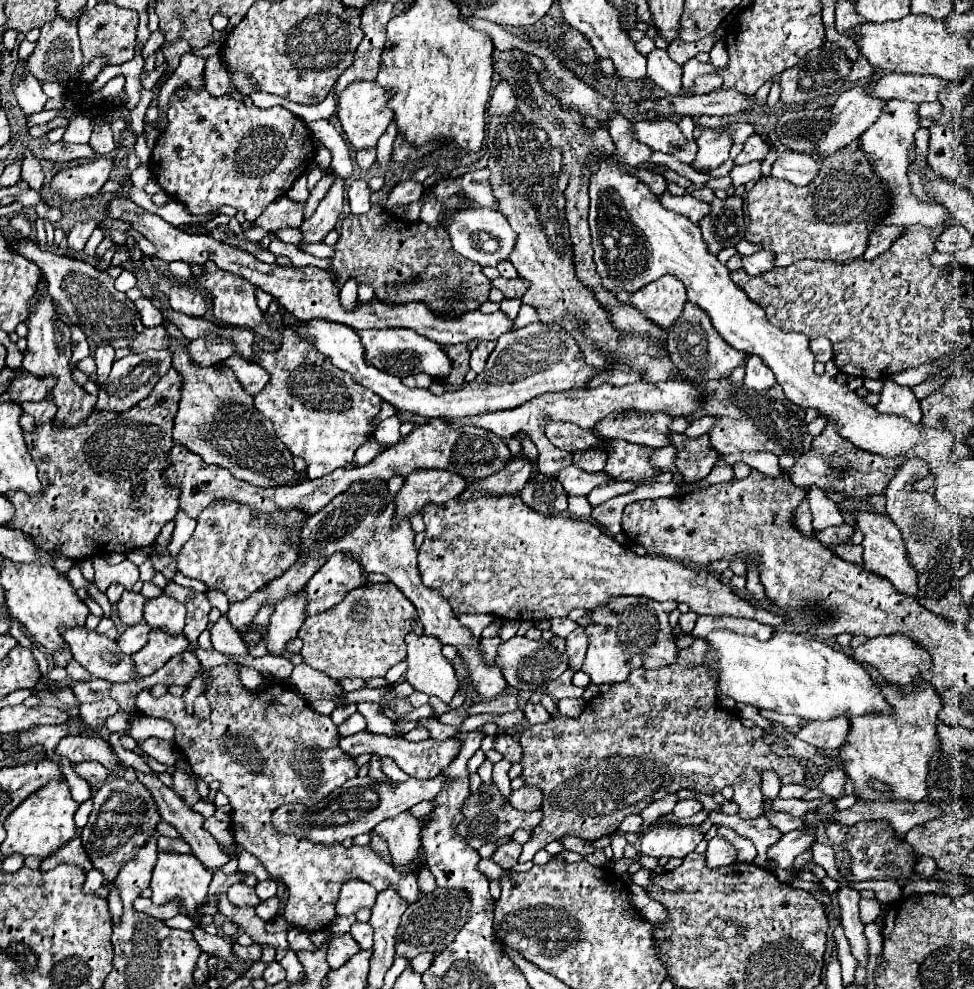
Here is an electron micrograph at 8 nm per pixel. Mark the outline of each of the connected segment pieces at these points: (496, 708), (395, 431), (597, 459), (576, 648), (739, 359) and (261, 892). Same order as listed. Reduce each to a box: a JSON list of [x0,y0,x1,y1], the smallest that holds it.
[[468,694,518,716],[374,415,401,445],[574,450,606,472],[566,626,586,672],[668,300,746,380],[256,880,276,900]]

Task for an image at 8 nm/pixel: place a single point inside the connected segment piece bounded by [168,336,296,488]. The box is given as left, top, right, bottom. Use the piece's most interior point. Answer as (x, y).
(247, 445)

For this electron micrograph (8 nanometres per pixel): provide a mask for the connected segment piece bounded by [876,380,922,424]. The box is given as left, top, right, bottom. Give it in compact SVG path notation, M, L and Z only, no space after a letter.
M884 380L884 390L880 392L880 404L876 406L884 414L896 414L896 416L908 416L914 424L920 422L920 402L912 394L910 388L898 386L892 380Z

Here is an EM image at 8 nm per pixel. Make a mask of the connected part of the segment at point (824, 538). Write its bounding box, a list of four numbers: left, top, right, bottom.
[814,524,856,544]

